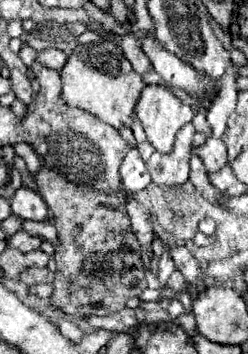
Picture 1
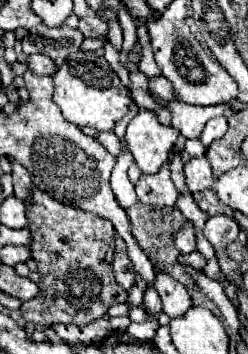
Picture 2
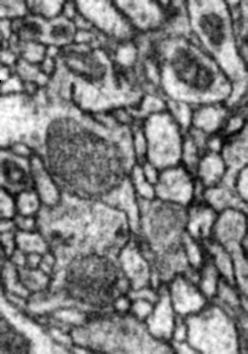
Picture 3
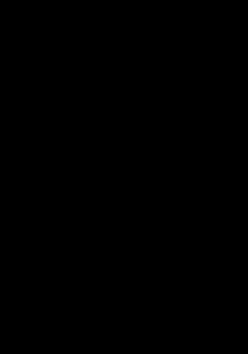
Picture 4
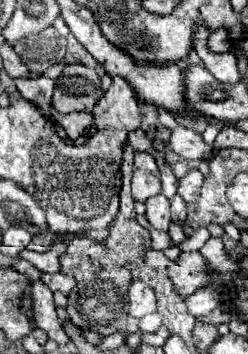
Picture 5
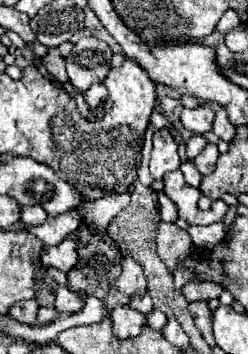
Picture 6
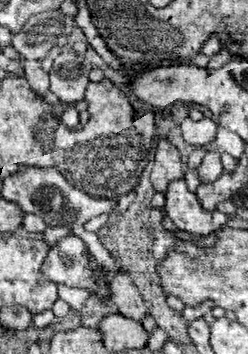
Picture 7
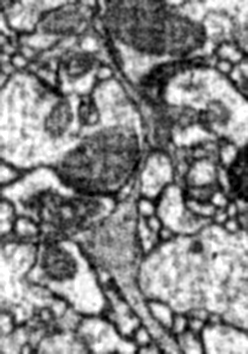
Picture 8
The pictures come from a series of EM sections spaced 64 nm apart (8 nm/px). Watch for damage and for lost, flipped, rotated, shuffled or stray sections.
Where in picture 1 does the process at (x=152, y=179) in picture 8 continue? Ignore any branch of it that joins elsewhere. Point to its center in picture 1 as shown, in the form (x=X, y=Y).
(x=162, y=114)

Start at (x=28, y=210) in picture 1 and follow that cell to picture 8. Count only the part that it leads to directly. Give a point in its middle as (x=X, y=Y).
(x=25, y=228)

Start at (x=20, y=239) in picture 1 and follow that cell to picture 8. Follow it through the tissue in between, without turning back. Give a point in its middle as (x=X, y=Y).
(x=61, y=266)

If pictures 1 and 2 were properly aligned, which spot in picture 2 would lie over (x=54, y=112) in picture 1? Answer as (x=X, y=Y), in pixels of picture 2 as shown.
(x=43, y=122)

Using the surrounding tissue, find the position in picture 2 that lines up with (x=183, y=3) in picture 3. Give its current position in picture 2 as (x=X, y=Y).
(x=186, y=6)

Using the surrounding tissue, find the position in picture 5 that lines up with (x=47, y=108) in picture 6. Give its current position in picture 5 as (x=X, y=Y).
(x=32, y=134)

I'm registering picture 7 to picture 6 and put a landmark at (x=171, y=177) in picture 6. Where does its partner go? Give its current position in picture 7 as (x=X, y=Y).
(x=172, y=186)

